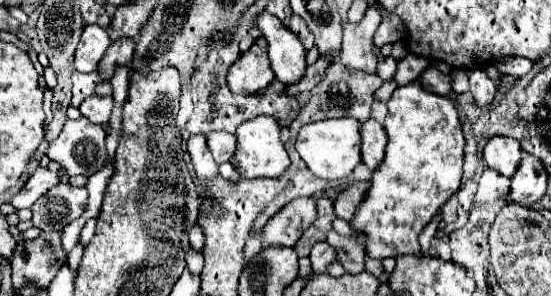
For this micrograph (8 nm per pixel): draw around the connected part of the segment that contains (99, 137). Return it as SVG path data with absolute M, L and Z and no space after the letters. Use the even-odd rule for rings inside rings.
M87 118L67 120L59 138L47 148L47 156L59 162L69 176L91 176L101 170L107 160L105 138L107 128L101 124L93 124Z

